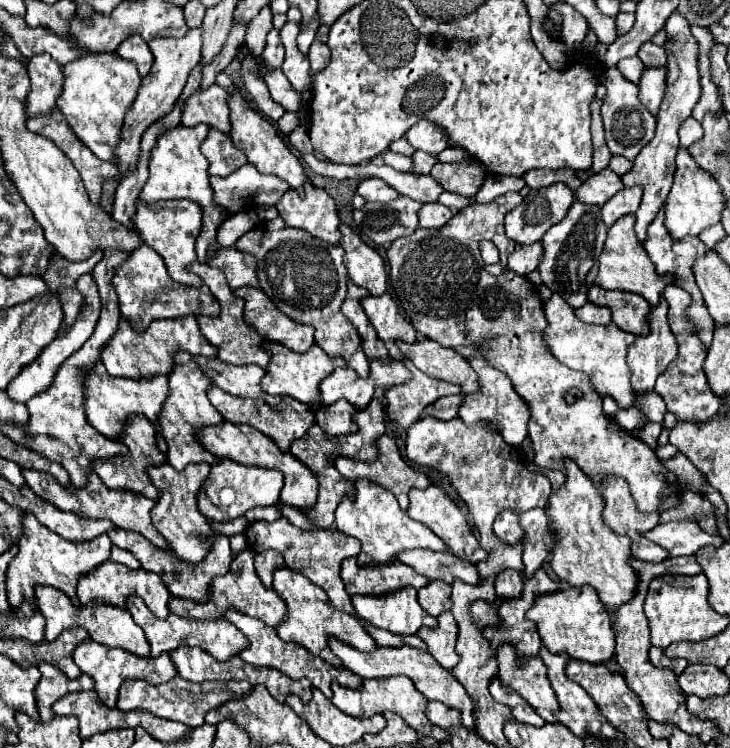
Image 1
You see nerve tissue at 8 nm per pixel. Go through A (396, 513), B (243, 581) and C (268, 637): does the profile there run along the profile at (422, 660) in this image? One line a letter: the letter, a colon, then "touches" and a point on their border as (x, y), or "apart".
A: apart
B: apart
C: touches (354, 673)

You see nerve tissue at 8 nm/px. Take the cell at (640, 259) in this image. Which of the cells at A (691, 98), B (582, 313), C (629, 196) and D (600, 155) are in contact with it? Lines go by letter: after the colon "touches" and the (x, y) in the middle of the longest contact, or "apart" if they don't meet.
A: touches (635, 231)
B: apart
C: touches (620, 218)
D: apart

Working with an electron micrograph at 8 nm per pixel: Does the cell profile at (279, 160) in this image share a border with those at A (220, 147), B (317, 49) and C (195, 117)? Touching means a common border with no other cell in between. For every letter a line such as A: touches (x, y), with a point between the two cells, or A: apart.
A: touches (238, 148)
B: apart
C: touches (229, 112)

